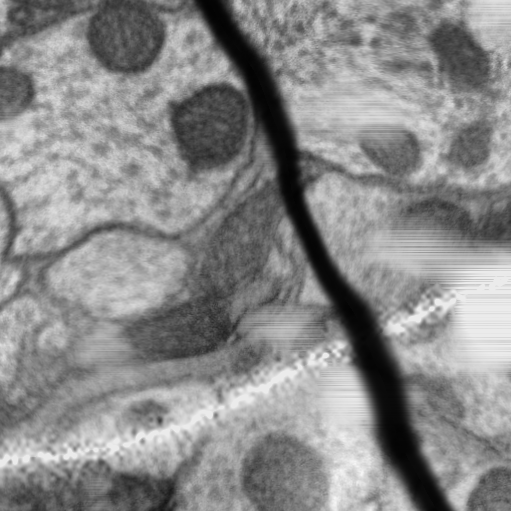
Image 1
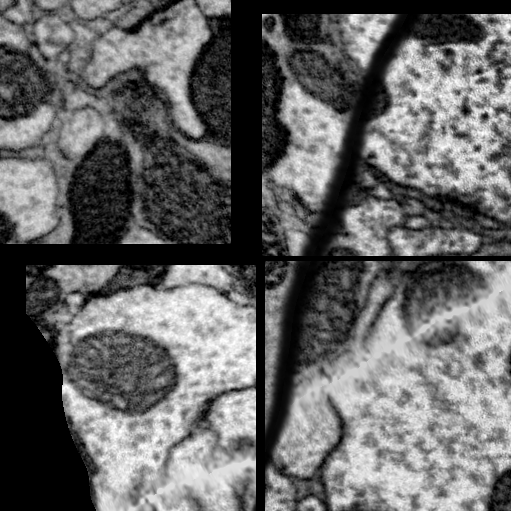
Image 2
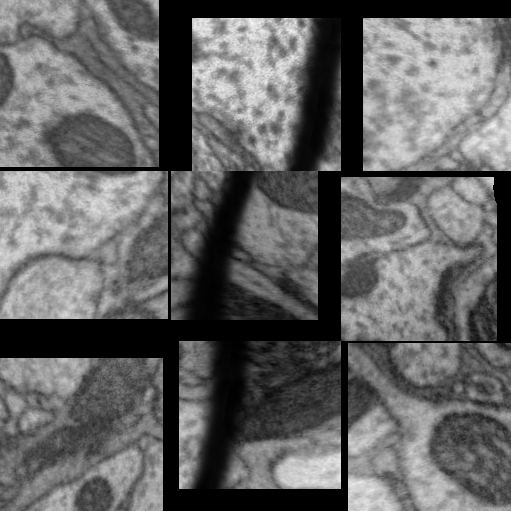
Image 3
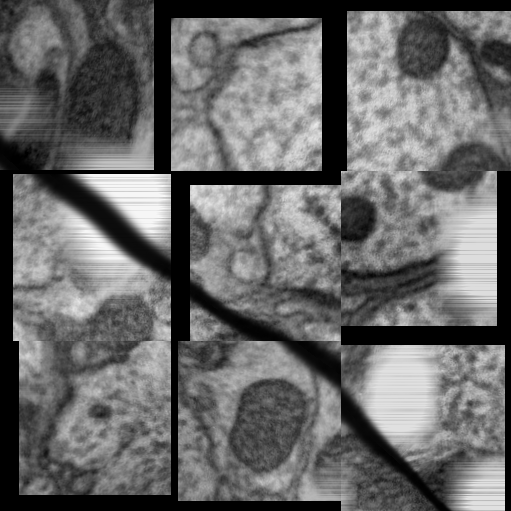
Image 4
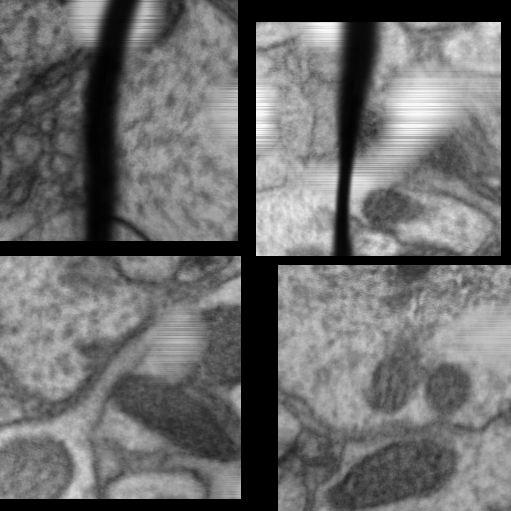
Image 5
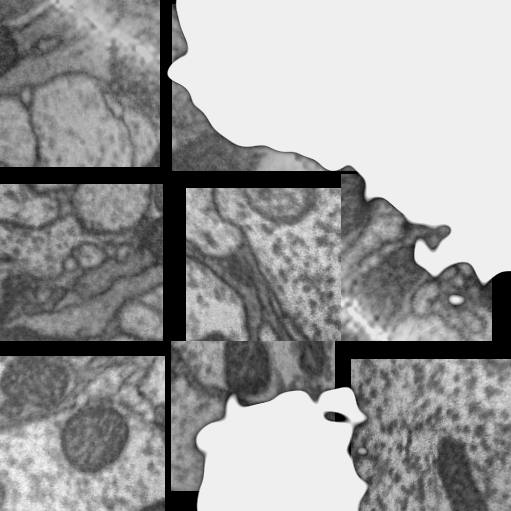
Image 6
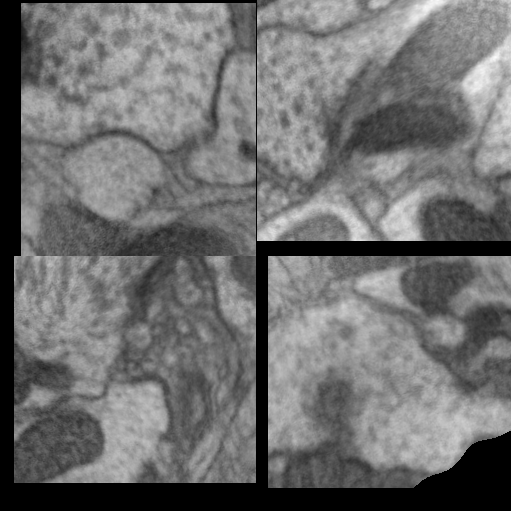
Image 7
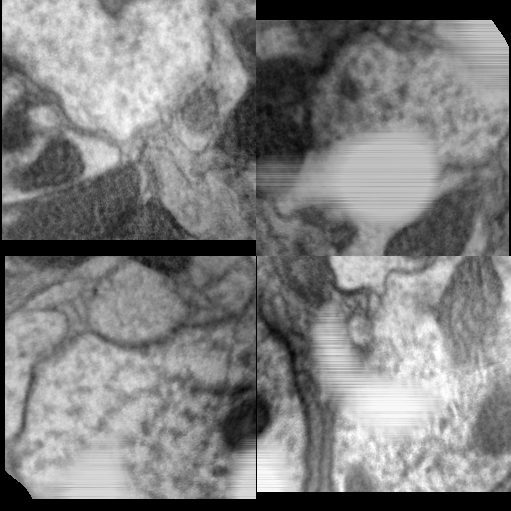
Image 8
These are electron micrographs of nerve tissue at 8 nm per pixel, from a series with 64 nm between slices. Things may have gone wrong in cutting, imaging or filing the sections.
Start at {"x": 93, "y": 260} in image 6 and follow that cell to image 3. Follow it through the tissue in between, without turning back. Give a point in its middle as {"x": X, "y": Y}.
{"x": 33, "y": 417}

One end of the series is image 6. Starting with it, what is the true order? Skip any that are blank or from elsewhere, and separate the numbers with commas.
6, 2, 1, 3, 5, 7, 8, 4

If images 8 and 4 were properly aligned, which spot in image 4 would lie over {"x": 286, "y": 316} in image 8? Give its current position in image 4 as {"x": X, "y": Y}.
{"x": 302, "y": 311}

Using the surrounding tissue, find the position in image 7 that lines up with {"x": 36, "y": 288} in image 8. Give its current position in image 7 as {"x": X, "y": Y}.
{"x": 217, "y": 207}

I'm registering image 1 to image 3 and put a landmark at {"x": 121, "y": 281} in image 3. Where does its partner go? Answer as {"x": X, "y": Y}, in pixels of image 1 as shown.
{"x": 210, "y": 266}

